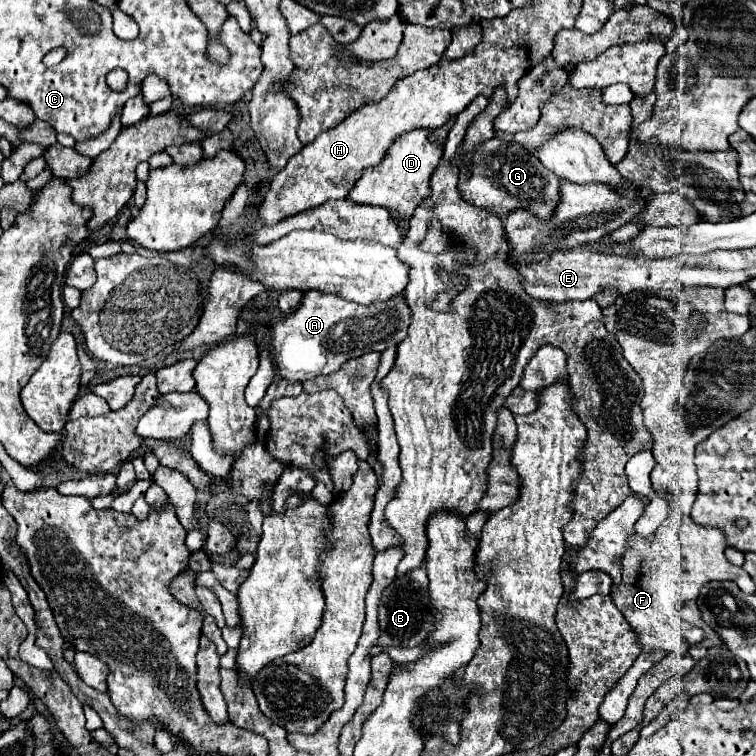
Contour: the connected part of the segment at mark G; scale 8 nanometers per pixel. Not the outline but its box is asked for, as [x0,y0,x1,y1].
[458,133,562,221]

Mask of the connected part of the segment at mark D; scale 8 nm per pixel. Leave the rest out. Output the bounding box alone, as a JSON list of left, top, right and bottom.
[348,127,444,219]

